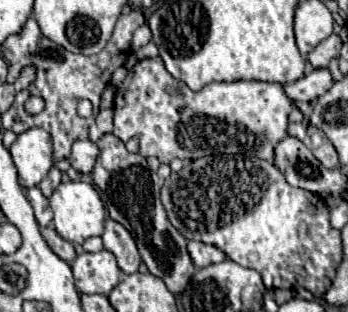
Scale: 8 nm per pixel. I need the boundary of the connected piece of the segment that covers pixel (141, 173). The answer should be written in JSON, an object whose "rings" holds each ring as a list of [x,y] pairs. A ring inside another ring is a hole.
{"rings":[[[104,134],[98,140],[98,148],[100,156],[92,172],[92,182],[98,186],[100,198],[110,218],[120,222],[132,234],[142,262],[148,266],[150,274],[158,276],[172,294],[180,294],[196,268],[188,256],[186,240],[180,236],[180,232],[176,232],[176,228],[172,228],[160,202],[160,188],[164,180],[158,174],[154,174],[152,180],[152,172],[148,168],[146,158],[128,152],[122,140],[114,134]]]}

